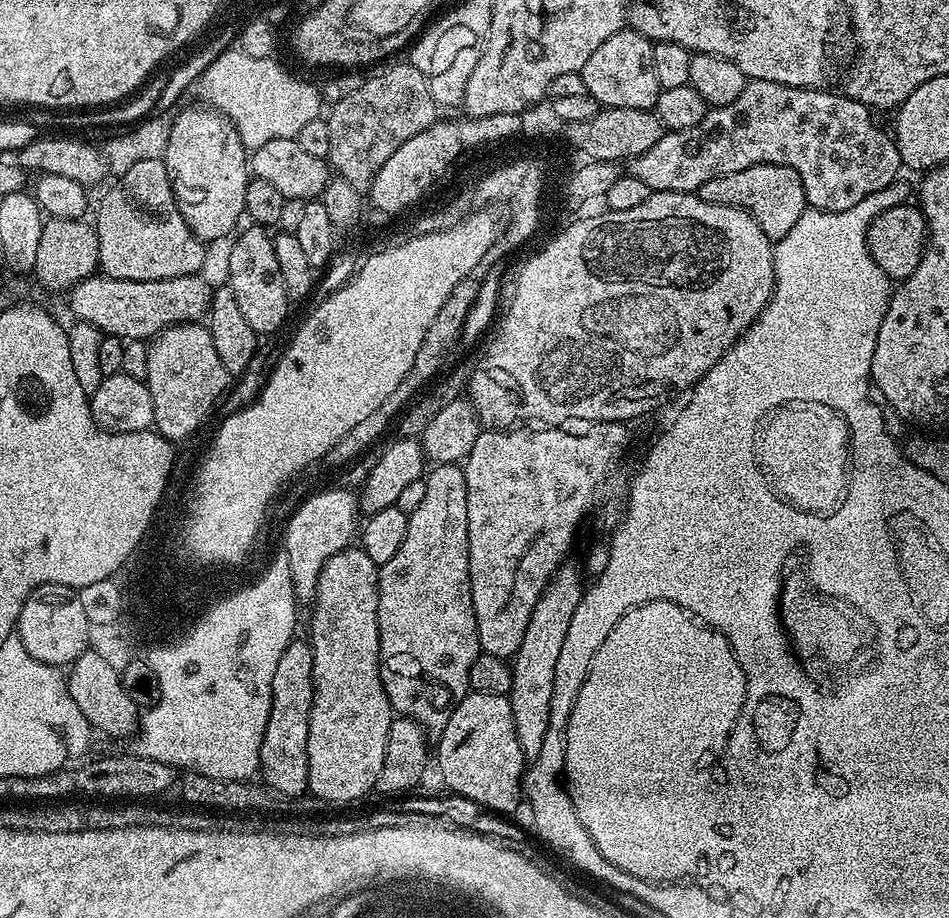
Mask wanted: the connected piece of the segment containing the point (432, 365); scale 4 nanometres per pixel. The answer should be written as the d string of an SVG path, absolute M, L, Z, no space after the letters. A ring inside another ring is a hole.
M474 274L465 277L456 284L454 290L451 291L450 298L443 303L441 310L438 310L437 317L430 324L430 328L426 332L426 338L423 339L422 346L419 347L415 362L407 376L376 410L373 410L363 421L358 422L353 429L348 430L343 438L329 450L326 457L327 463L344 464L362 453L385 430L392 418L394 420L399 415L399 412L405 407L404 402L409 398L412 391L440 370L445 371L449 367L448 362L453 358L457 348L461 347L464 320L466 320L466 314L470 310L472 302L474 302L476 294L478 294L479 284L479 277Z

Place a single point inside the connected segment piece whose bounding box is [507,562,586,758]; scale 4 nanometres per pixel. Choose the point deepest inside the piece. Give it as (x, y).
(533, 666)

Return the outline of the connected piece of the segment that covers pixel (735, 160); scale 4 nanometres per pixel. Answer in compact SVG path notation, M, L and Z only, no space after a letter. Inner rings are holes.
M749 80L748 85L742 90L742 94L738 94L738 98L734 98L734 102L730 102L721 108L709 107L708 112L702 118L702 122L698 122L698 126L690 126L690 130L678 130L677 132L665 131L664 136L658 138L658 142L654 142L654 146L650 146L641 156L635 156L633 160L627 161L627 175L642 178L642 182L646 182L646 186L652 192L699 193L700 188L706 186L706 182L710 182L710 178L722 178L726 174L738 174L738 170L746 170L750 166L758 166L759 164L781 164L782 166L790 166L790 170L794 170L797 172L798 178L802 178L802 186L808 199L808 208L817 208L820 212L850 210L850 206L862 202L862 198L882 190L885 186L890 186L890 182L898 179L902 172L900 152L896 148L895 139L889 133L887 136L872 121L873 113L865 104L851 100L839 91L836 91L837 93L828 91L818 88L791 88L790 86L782 86L778 82L766 82L765 80Z

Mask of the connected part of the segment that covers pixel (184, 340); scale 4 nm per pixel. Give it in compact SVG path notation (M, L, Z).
M200 322L175 324L153 336L148 344L146 374L150 398L154 398L155 431L173 442L194 435L203 426L216 399L230 383L226 366L222 366L218 350L214 350L214 338Z

